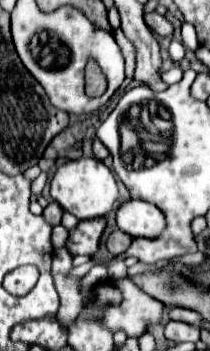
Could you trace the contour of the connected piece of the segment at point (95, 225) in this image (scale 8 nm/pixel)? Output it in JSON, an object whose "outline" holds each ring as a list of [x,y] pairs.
{"outline":[[[105,219],[79,221],[75,229],[69,231],[67,249],[71,255],[95,255],[99,249],[101,235],[105,231]]]}

